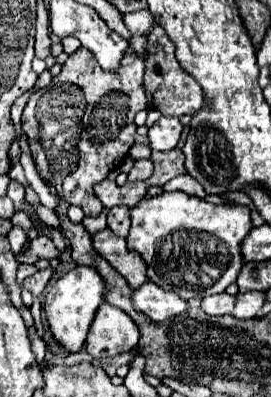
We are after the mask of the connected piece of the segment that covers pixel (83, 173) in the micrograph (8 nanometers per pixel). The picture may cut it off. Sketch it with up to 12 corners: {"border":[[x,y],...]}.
{"border":[[79,47],[21,121],[37,171],[97,217],[135,143],[143,61]]}

